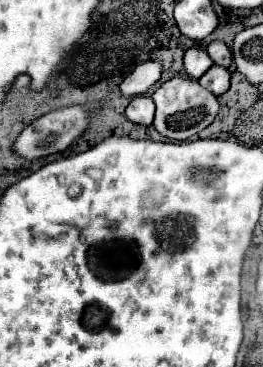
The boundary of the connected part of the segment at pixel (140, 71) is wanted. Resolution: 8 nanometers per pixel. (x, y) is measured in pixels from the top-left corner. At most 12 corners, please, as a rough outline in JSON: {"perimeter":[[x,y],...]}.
{"perimeter":[[143,62],[121,82],[121,96],[143,96],[159,78],[161,64]]}

